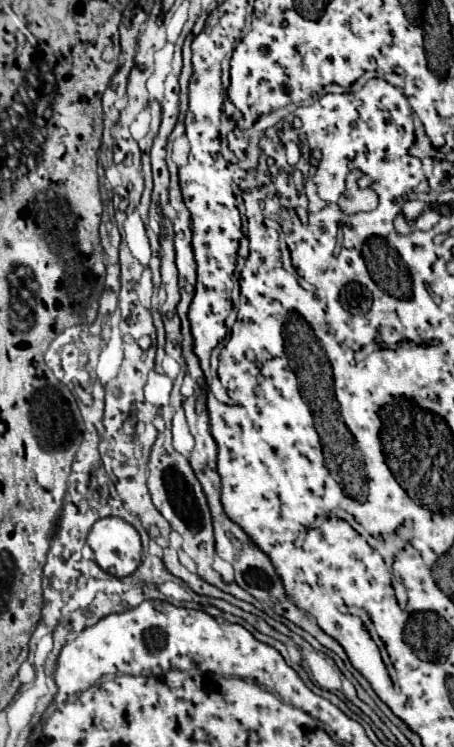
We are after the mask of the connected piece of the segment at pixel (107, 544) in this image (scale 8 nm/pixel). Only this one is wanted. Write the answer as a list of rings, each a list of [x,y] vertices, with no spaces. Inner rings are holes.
[[[106,517],[96,521],[88,533],[88,545],[94,551],[94,561],[114,577],[128,577],[140,565],[142,543],[136,529],[118,519]]]

